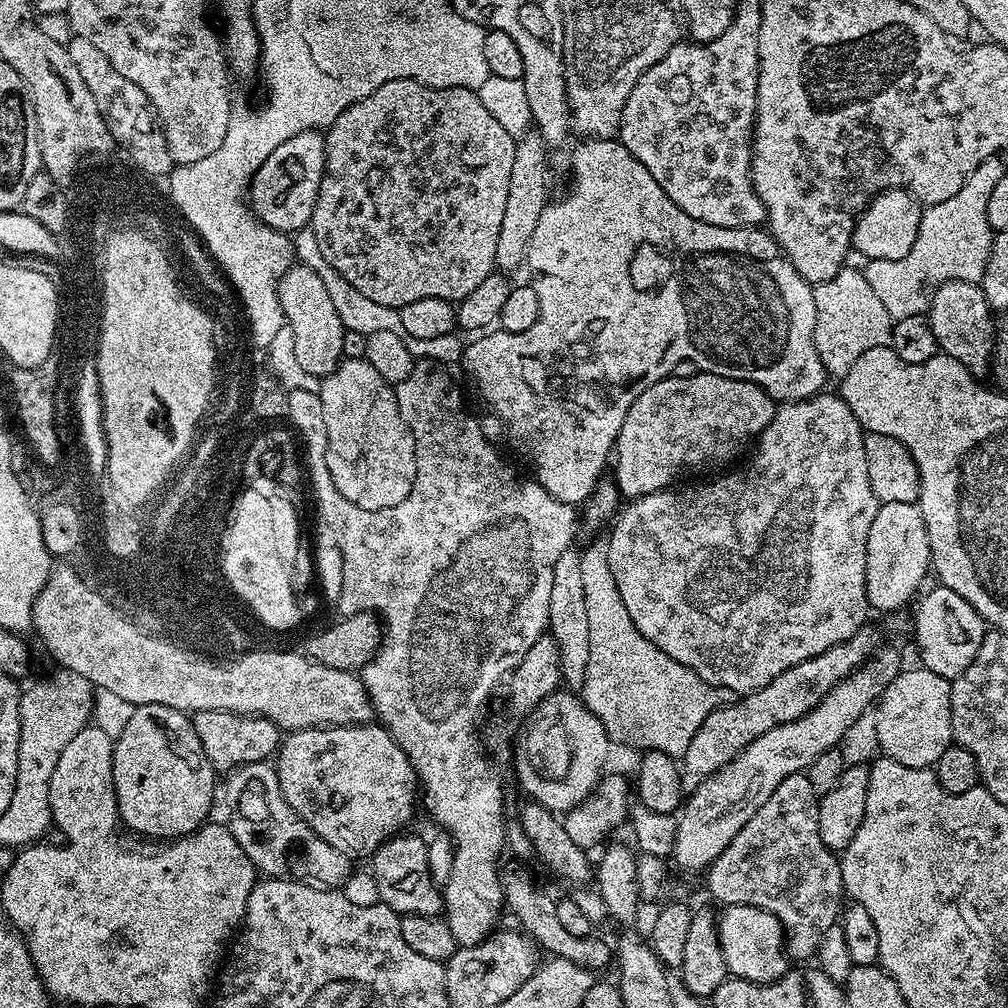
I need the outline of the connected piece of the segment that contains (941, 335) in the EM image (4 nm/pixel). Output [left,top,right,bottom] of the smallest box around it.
[926,280,998,378]

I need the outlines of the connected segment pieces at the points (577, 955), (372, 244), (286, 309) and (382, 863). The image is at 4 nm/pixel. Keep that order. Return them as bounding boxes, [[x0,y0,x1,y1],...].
[[502,867,614,970],[310,80,517,310],[279,265,346,378],[370,836,444,918]]

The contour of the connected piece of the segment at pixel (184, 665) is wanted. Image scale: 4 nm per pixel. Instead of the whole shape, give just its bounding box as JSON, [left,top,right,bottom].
[32,566,374,732]

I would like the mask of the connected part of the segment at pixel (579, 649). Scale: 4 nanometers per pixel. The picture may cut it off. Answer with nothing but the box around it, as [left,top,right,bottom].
[547,547,590,690]

